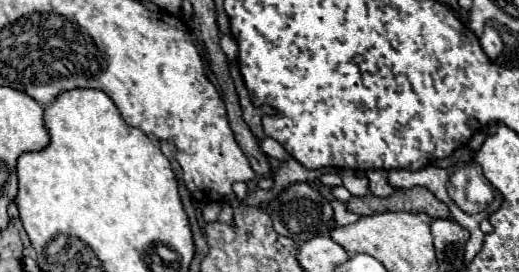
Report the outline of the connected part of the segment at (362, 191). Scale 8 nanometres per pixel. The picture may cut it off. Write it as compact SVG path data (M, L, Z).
M345 170L345 172L341 174L341 178L343 178L343 186L345 186L353 196L365 196L365 194L369 194L369 190L367 190L367 178L365 178L365 176L357 178L351 170Z

